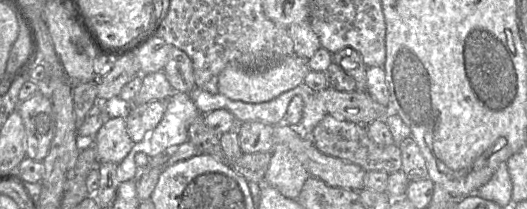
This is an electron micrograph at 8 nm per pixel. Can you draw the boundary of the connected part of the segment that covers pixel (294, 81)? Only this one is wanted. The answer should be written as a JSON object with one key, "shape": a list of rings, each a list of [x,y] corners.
{"shape":[[[291,54],[278,64],[261,71],[249,71],[238,66],[226,66],[218,75],[218,93],[229,99],[246,103],[270,101],[280,94],[303,84],[310,70],[307,60],[296,54]]]}

